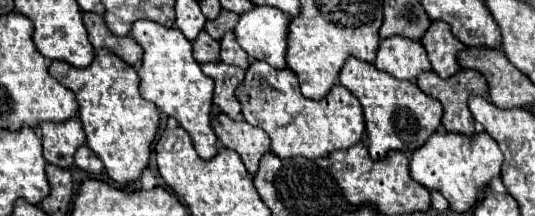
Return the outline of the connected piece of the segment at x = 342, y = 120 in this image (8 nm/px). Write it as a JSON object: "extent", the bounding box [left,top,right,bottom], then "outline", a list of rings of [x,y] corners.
{"extent":[237,60,365,158],"outline":[[[257,60],[251,62],[243,84],[237,88],[237,96],[239,96],[241,106],[243,106],[243,118],[249,124],[261,128],[271,138],[271,150],[279,158],[293,158],[293,156],[319,158],[319,156],[329,156],[335,150],[345,150],[345,148],[361,142],[363,134],[365,134],[365,118],[361,114],[361,104],[357,102],[357,98],[347,88],[337,84],[331,90],[331,94],[325,96],[323,100],[309,100],[309,98],[305,98],[301,94],[297,76],[289,68],[275,70],[275,68],[267,66],[267,62],[257,62]]]}

